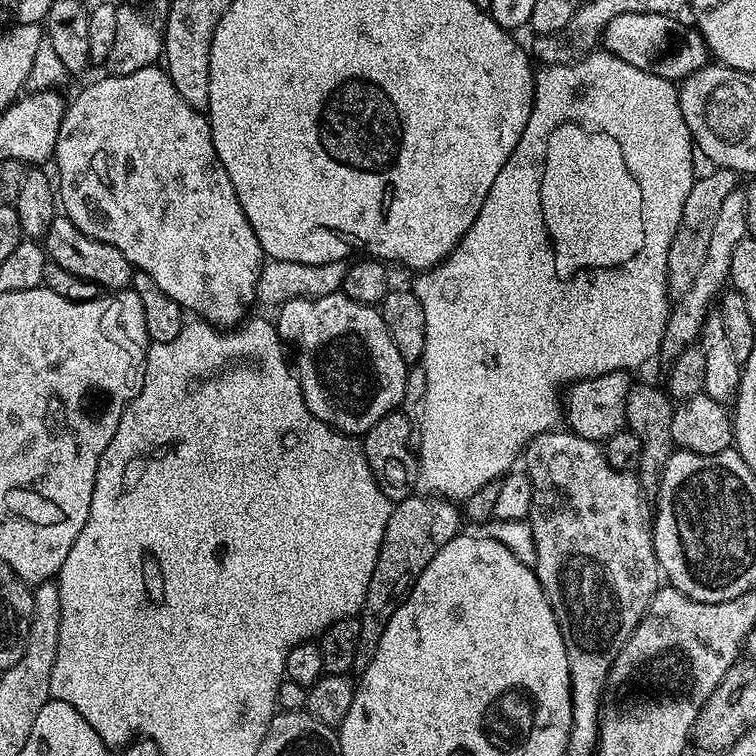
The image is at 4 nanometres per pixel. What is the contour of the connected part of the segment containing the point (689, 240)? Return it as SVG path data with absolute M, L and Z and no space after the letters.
M718 168L714 174L701 180L693 179L690 194L686 194L686 206L682 206L682 222L678 222L678 230L670 242L670 254L666 262L668 271L668 291L679 298L690 290L702 261L706 259L706 249L710 243L710 230L714 230L714 218L718 218L718 210L722 210L722 202L731 192L737 191L737 173L728 168Z

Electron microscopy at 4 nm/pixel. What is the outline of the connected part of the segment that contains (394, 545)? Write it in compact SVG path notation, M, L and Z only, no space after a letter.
M413 494L393 507L382 534L382 546L378 550L378 562L374 562L374 574L370 574L370 586L366 590L364 604L358 613L360 641L358 654L354 654L354 669L364 672L376 653L378 642L386 630L386 622L396 609L396 603L408 595L416 579L426 570L430 558L446 546L455 536L461 535L462 512L453 501L431 494Z

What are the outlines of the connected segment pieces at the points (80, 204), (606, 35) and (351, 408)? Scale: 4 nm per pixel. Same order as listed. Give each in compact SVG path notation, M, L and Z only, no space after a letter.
M153 66L138 70L135 74L126 74L125 76L109 76L101 75L101 80L96 80L93 84L88 84L76 97L71 101L67 101L64 117L60 123L58 130L58 138L56 139L56 150L54 153L54 161L56 160L56 172L60 175L60 184L58 180L58 204L62 209L63 215L70 218L70 222L74 222L74 226L78 226L78 230L82 230L82 234L86 234L95 240L106 242L110 246L114 246L114 250L122 250L122 254L132 263L133 269L137 272L145 272L150 274L150 278L154 278L154 282L158 282L161 290L166 290L166 294L170 294L170 298L174 298L174 302L178 302L180 307L189 313L197 312L201 321L207 322L220 330L232 330L237 327L245 319L244 316L244 300L240 296L256 296L256 283L260 280L260 270L266 263L266 257L262 246L258 242L258 238L254 234L254 230L250 226L250 222L246 218L246 214L242 210L242 206L238 202L238 194L234 194L234 182L230 182L230 174L226 174L226 170L222 166L222 162L218 162L218 154L214 150L214 142L210 134L210 126L208 125L208 117L203 111L194 106L190 106L186 102L186 98L182 98L182 94L178 94L178 90L174 90L174 82L170 82L167 71L163 67Z
M627 12L618 14L604 27L602 35L603 51L638 66L655 76L661 76L673 82L683 81L685 76L709 63L710 53L704 37L699 31L689 34L676 21L677 17L663 12Z
M338 291L317 300L291 300L277 312L276 332L296 351L294 368L310 414L338 432L359 437L378 418L401 407L410 368L398 354L379 307L359 304Z

